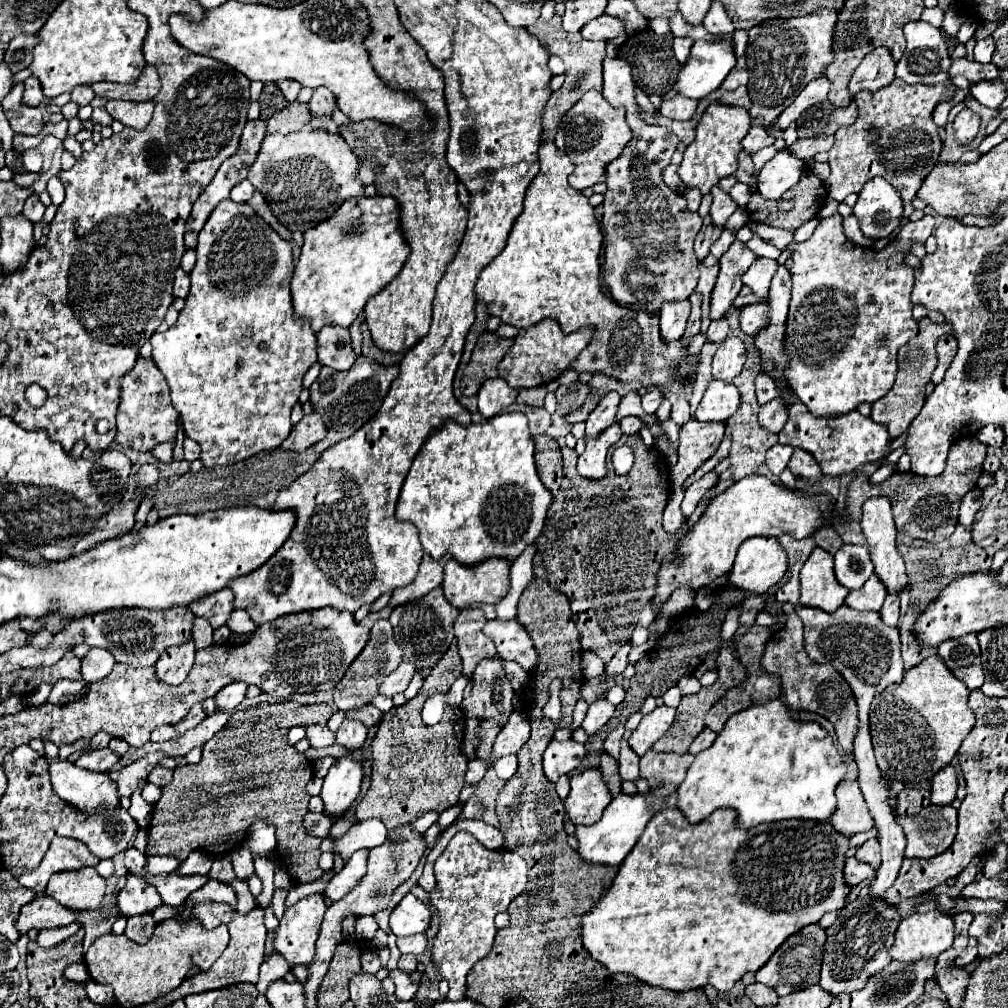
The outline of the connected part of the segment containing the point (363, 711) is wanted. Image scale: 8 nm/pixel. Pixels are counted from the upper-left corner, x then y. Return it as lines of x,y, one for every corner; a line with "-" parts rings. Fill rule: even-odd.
364,705
358,711
348,711
346,715
348,715
348,719
356,719
356,721
364,723
366,727
376,725
380,721
380,717
382,717
382,713
374,705

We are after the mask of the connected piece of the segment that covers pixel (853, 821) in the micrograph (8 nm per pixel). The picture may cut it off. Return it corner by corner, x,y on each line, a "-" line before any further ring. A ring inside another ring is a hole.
840,781
836,787
836,811
832,813
832,825
836,831
852,837
874,827
874,819
864,803
858,781

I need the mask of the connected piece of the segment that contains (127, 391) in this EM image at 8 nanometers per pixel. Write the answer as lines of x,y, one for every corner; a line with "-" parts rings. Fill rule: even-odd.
138,357
136,365
128,375
124,375
120,387
120,407
118,407
118,433
116,443
122,447
132,447
134,451
152,451
158,443
174,441
178,433
178,411
172,407
168,383
154,359

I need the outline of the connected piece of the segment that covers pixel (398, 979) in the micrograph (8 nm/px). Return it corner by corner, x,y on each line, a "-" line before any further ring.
398,969
390,971
390,979
396,983
396,997
398,997
400,1001
410,1001
410,999
414,997
414,993
418,991
418,985
412,983
412,981
408,979
408,975
402,973
402,971
398,971

